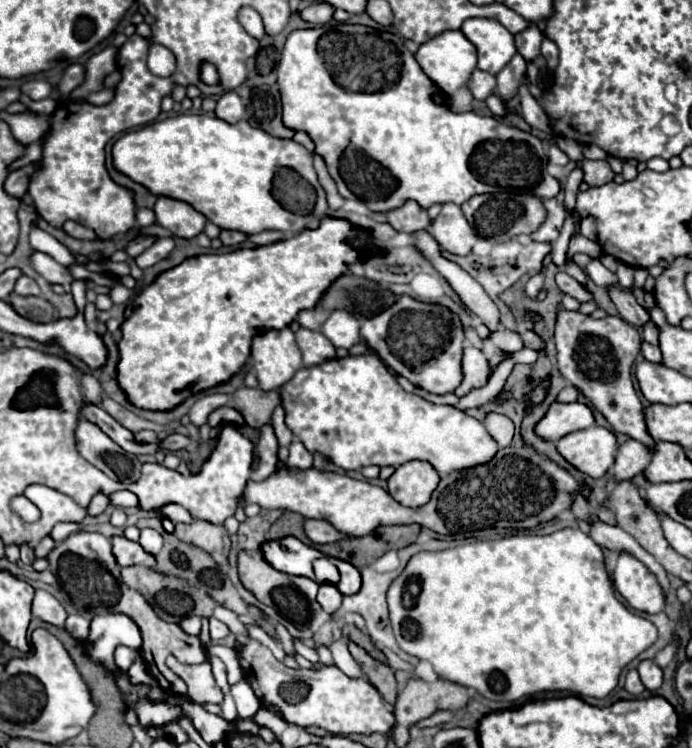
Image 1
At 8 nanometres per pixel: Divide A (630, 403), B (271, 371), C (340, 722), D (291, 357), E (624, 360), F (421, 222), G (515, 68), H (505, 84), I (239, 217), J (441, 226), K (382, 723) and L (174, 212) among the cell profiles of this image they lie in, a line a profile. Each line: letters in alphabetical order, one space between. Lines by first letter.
A E
B D
C K
F
G H
I
J
L

